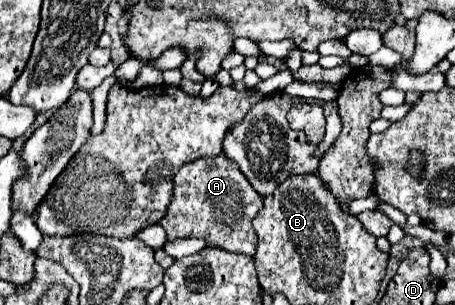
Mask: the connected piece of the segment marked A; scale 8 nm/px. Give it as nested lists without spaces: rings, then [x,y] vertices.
[[[220,153],[216,157],[196,159],[176,173],[172,201],[158,225],[164,227],[168,241],[182,237],[202,237],[208,247],[212,245],[232,253],[254,255],[256,233],[252,229],[252,219],[260,207],[262,197],[240,173],[240,167]]]

